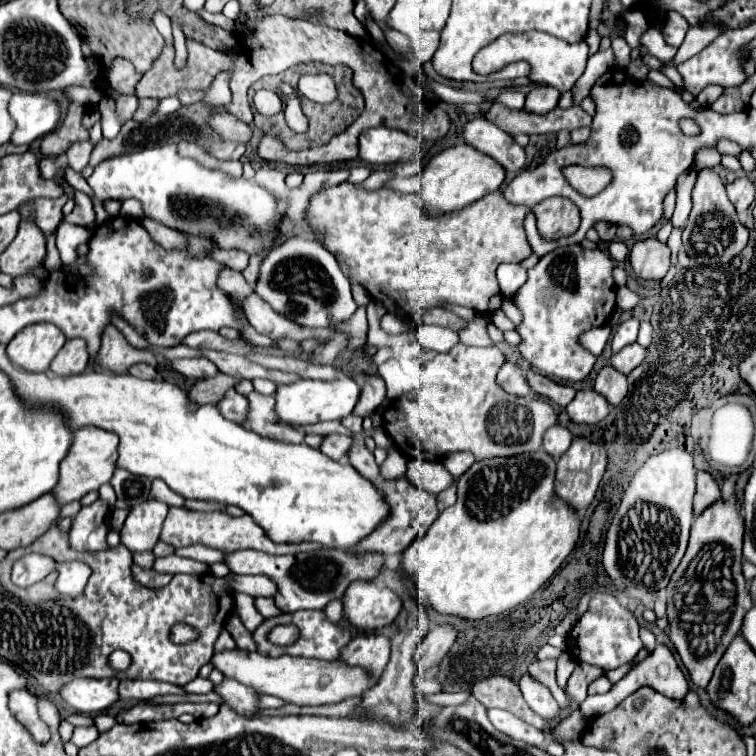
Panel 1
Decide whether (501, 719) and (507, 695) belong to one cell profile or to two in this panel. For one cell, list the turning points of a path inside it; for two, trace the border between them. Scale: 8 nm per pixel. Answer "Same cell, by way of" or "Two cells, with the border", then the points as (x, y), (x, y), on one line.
Two cells, with the border (486, 710), (491, 710), (491, 708), (508, 710), (517, 718), (523, 720), (523, 722), (544, 731)

